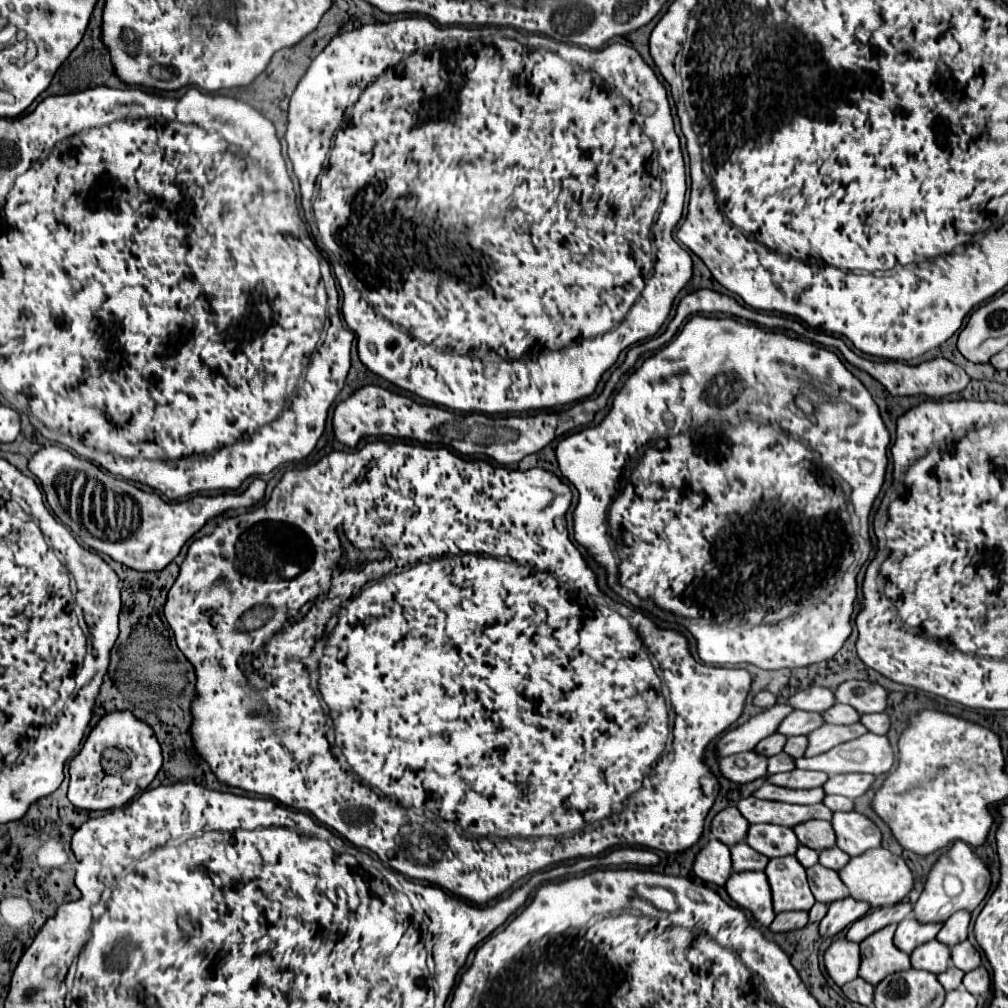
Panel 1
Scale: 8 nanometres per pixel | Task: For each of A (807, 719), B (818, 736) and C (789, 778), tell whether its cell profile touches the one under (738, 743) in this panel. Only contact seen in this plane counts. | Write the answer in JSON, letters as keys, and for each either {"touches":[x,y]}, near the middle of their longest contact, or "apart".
{"A":{"touches":[783,719]},"B":"apart","C":"apart"}

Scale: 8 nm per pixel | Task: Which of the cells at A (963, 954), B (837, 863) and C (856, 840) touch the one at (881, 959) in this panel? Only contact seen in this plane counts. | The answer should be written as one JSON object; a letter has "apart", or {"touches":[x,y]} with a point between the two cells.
{"A":"apart","B":"apart","C":"apart"}

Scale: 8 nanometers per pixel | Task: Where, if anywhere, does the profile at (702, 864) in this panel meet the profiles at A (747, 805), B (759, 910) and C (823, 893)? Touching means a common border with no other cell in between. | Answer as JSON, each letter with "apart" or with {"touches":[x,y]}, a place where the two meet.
{"A":"apart","B":{"touches":[728,878]},"C":"apart"}

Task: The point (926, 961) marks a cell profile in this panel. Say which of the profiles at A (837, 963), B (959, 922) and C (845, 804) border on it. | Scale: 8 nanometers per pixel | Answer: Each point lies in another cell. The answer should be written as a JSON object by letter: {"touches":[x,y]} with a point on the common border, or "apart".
{"A":"apart","B":{"touches":[942,942]},"C":"apart"}

